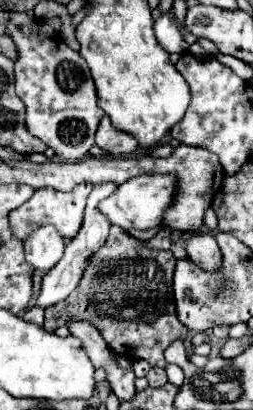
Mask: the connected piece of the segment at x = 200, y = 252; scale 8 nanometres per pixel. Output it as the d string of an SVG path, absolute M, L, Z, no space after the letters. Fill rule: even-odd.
M197 230L191 234L191 238L185 244L187 256L203 266L205 270L217 270L219 262L221 262L221 254L219 254L219 246L215 242L215 236L207 230Z

